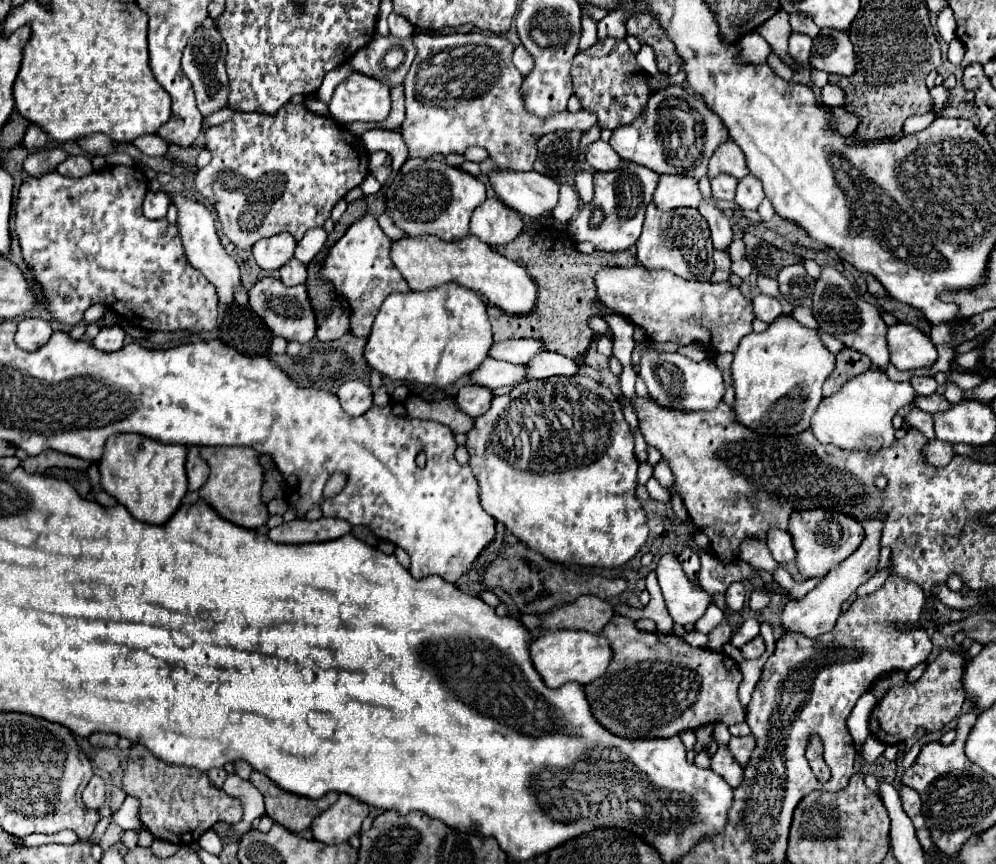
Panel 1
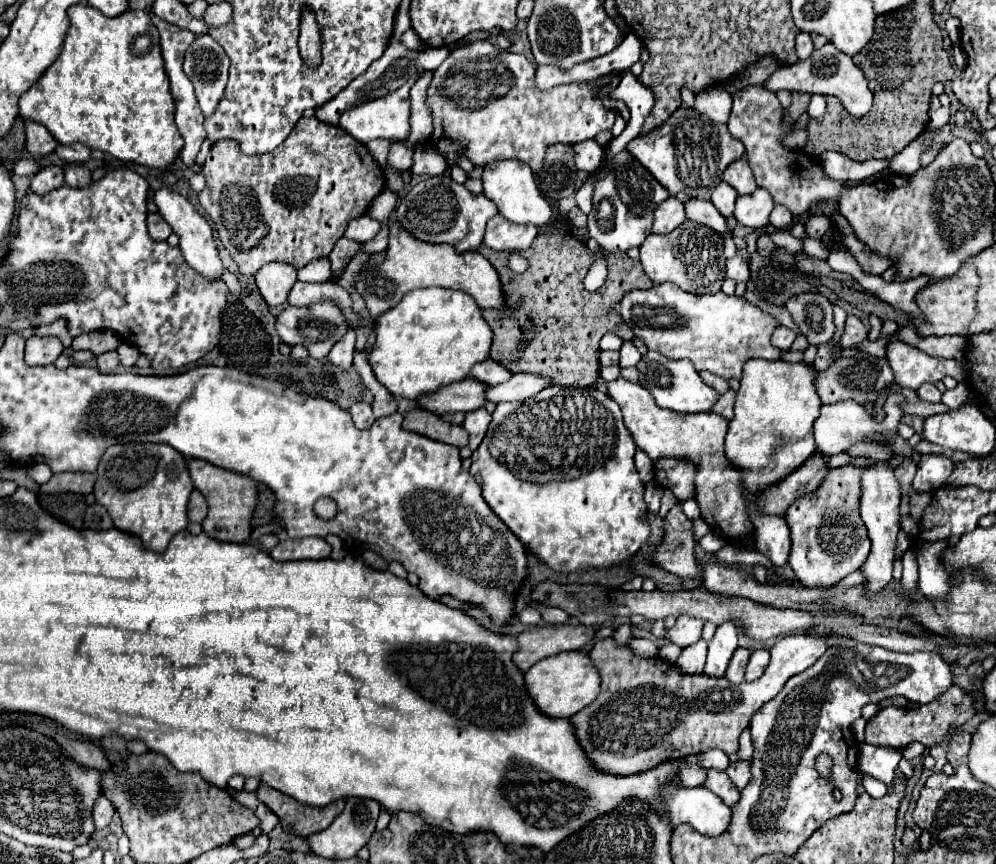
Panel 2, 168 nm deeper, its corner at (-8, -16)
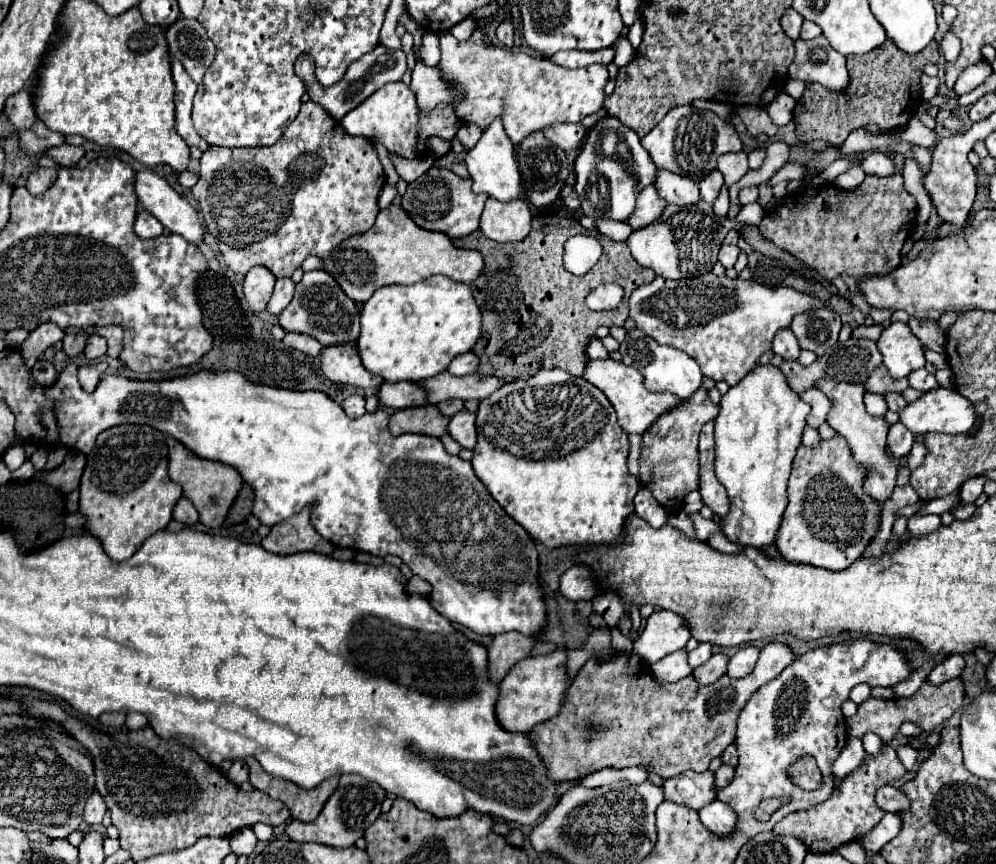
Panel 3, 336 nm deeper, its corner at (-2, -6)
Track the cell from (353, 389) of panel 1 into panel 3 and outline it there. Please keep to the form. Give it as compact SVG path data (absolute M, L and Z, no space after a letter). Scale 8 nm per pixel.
M360 394L348 396L348 398L342 402L342 408L344 408L344 412L346 412L350 418L360 418L360 416L364 416L364 414L366 414L366 410L364 410L364 396L360 396Z

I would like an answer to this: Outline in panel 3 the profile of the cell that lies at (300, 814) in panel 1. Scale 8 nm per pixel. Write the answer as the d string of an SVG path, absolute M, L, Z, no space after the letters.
M246 758L246 764L250 768L252 786L268 794L270 798L282 800L290 808L292 818L302 822L312 822L338 786L338 776L334 776L318 784L314 790L302 790L300 786L294 786L294 782L286 782L282 778L274 778L272 774L266 774L266 770L262 770L262 766L254 762L254 758Z

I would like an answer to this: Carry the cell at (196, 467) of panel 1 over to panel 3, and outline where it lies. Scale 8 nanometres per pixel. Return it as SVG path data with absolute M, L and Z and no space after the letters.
M180 498L178 504L174 506L172 518L182 522L182 524L186 524L186 526L194 526L198 522L198 512L196 512L196 508L186 498Z

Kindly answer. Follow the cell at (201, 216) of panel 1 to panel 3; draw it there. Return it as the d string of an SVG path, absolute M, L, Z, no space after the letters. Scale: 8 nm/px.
M138 170L134 178L134 192L144 210L162 222L164 228L184 236L188 242L198 244L202 240L204 228L198 220L198 212L174 192L164 178L150 170Z

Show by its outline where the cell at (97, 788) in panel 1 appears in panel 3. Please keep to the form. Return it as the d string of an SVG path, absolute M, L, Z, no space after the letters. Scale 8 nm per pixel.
M92 792L92 796L88 798L88 802L84 806L84 814L82 814L84 822L90 826L96 826L102 822L104 812L106 812L106 802L102 800L102 796L98 792Z

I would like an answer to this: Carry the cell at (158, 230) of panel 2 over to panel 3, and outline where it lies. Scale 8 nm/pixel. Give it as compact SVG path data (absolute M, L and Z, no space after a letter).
M140 212L136 216L136 222L134 222L134 230L136 230L136 236L142 238L142 240L148 240L148 238L156 238L162 234L164 226L150 214L150 212Z

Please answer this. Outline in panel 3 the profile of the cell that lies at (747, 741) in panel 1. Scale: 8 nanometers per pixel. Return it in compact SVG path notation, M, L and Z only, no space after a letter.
M720 766L714 774L714 780L716 780L716 786L718 788L726 788L730 782L732 782L732 776L734 776L734 768L732 766Z

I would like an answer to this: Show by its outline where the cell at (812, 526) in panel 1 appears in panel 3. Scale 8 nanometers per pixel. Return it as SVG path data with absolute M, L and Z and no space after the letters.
M836 434L818 446L800 446L788 482L788 506L784 510L776 546L790 562L804 562L826 570L846 570L862 556L880 528L880 510L862 490L866 470L854 462L848 442Z

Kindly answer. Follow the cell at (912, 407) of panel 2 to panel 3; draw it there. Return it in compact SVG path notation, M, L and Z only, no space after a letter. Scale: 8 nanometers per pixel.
M876 366L874 372L870 374L870 378L866 378L864 382L864 390L866 392L874 392L874 394L888 394L888 392L902 392L908 388L908 380L894 380L890 378L886 366Z

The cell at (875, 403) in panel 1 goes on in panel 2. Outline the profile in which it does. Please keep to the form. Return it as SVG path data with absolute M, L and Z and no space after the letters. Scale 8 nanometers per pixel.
M888 392L886 396L886 420L884 422L876 422L866 406L856 404L854 400L846 400L846 402L836 402L836 404L824 404L820 418L814 422L814 438L816 438L816 448L818 452L826 454L826 456L834 456L840 452L846 452L852 444L856 442L870 442L870 444L880 444L880 446L894 446L894 436L898 434L898 424L902 422L904 410L904 396L896 394L896 392Z

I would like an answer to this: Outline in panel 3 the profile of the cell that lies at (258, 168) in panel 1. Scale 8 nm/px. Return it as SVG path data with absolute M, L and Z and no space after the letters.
M316 102L302 104L300 114L274 146L210 146L202 154L200 166L200 180L192 194L208 232L218 240L224 262L238 274L246 274L254 266L266 266L276 278L290 278L310 254L326 258L342 240L370 230L378 214L378 194L386 182L372 140L346 134L340 122Z

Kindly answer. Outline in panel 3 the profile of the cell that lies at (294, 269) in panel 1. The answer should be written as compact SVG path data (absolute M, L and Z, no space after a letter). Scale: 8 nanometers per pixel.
M280 278L276 280L276 286L274 286L274 294L268 302L268 312L272 316L278 316L292 300L292 294L294 294L294 282L290 278Z

